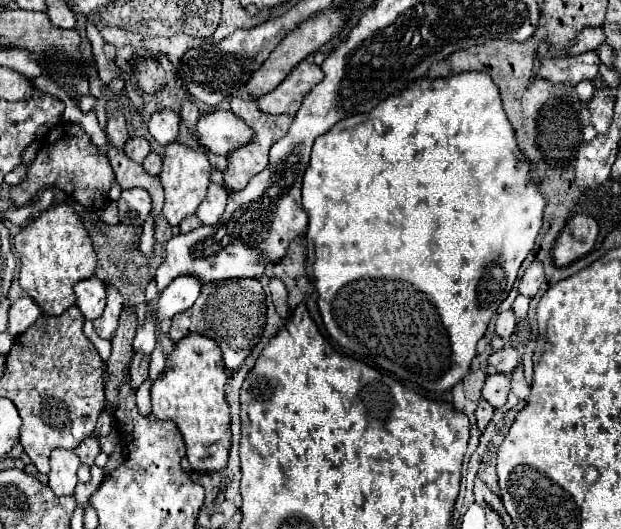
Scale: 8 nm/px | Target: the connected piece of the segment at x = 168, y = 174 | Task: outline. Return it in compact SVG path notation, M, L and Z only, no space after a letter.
M171 142L165 150L163 156L163 170L159 174L161 186L165 190L165 206L163 206L163 216L171 226L177 226L185 216L195 214L197 206L203 202L209 186L209 172L211 164L205 156L205 152L197 152L193 148L187 148L179 142Z

